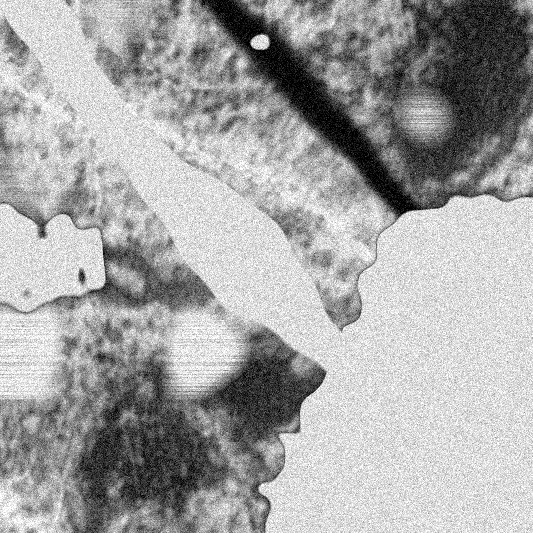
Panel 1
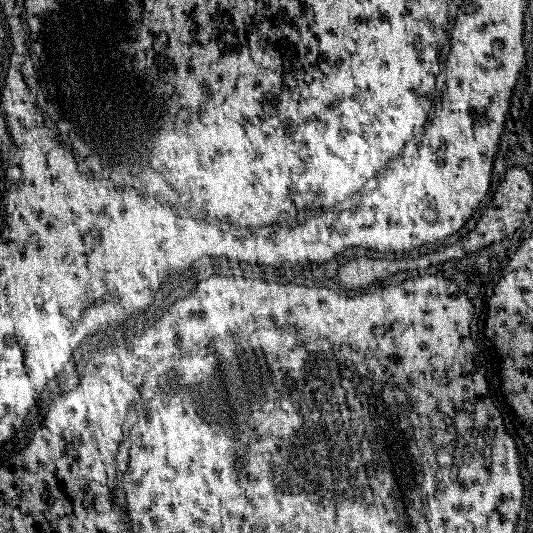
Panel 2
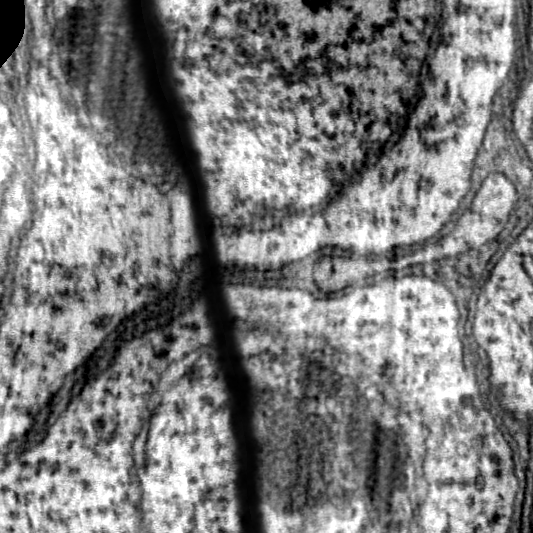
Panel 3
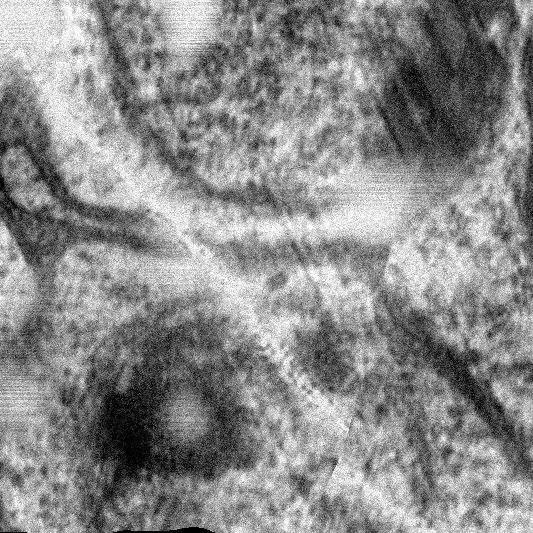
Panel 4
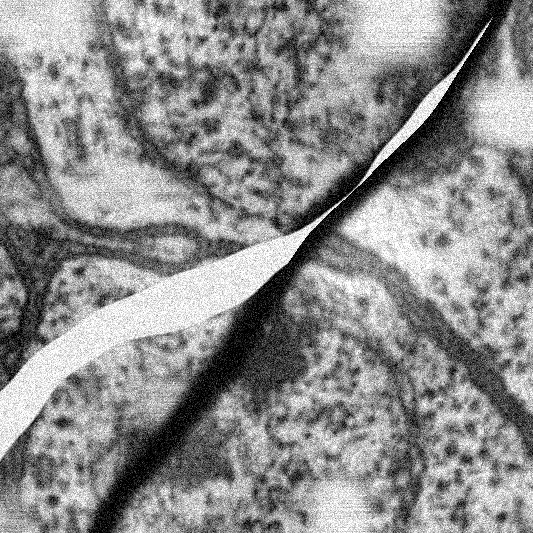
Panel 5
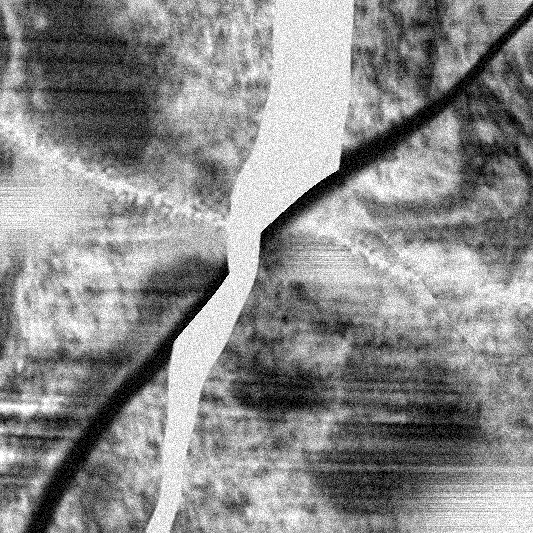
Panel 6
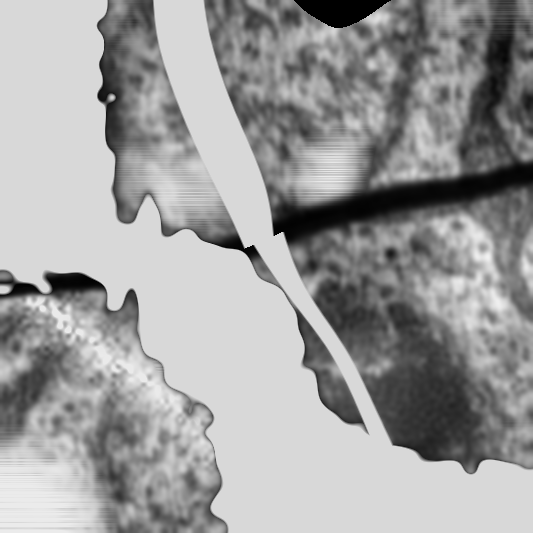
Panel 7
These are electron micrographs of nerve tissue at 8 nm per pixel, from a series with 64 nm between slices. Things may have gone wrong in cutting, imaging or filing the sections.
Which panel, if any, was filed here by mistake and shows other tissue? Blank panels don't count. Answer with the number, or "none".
none

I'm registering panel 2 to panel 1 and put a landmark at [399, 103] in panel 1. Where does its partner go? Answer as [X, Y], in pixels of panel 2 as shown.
[155, 85]

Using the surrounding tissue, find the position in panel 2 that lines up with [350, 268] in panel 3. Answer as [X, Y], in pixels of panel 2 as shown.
[375, 263]

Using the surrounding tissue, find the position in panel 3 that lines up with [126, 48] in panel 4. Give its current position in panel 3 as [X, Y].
[410, 59]

